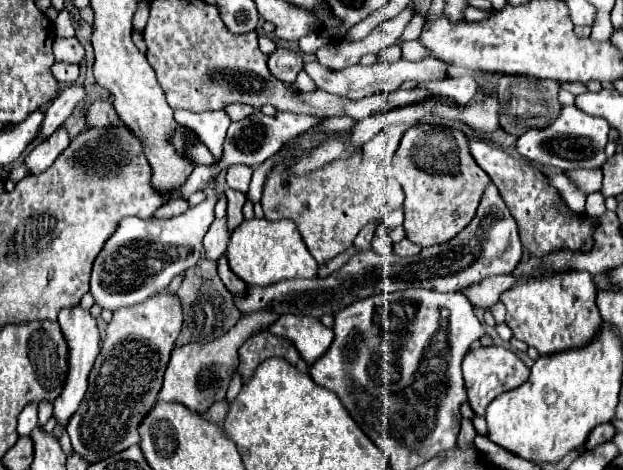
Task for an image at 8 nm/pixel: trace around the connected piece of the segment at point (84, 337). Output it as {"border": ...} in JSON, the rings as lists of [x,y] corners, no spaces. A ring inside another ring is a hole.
{"border":[[[80,306],[60,310],[58,324],[60,324],[60,328],[64,332],[64,340],[68,344],[68,376],[64,380],[64,388],[62,388],[60,396],[54,400],[54,416],[58,422],[66,424],[70,420],[70,416],[76,412],[76,408],[82,402],[84,392],[88,388],[88,374],[100,352],[100,334],[96,328],[96,320],[90,316],[90,312],[82,310]]]}

